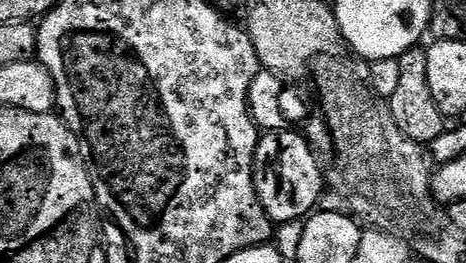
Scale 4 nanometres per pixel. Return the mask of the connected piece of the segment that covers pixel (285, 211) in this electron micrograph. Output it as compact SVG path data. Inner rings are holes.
M280 129L268 131L260 138L253 161L255 196L272 224L306 220L318 208L325 194L325 180L319 156L302 134Z

